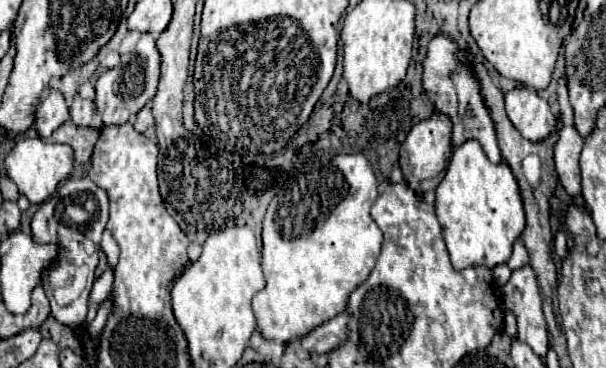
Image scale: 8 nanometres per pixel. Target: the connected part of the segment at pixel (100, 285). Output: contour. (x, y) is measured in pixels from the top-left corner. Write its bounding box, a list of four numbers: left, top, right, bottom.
[91,269,113,303]

